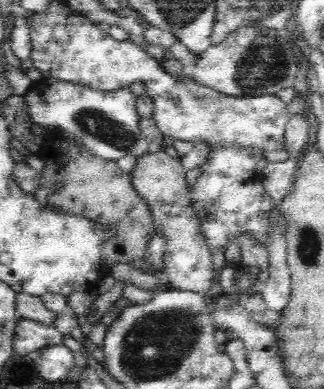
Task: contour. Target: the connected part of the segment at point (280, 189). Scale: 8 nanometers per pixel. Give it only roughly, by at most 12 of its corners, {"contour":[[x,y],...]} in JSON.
{"contour":[[298,160],[268,163],[262,184],[275,205],[292,190]]}

